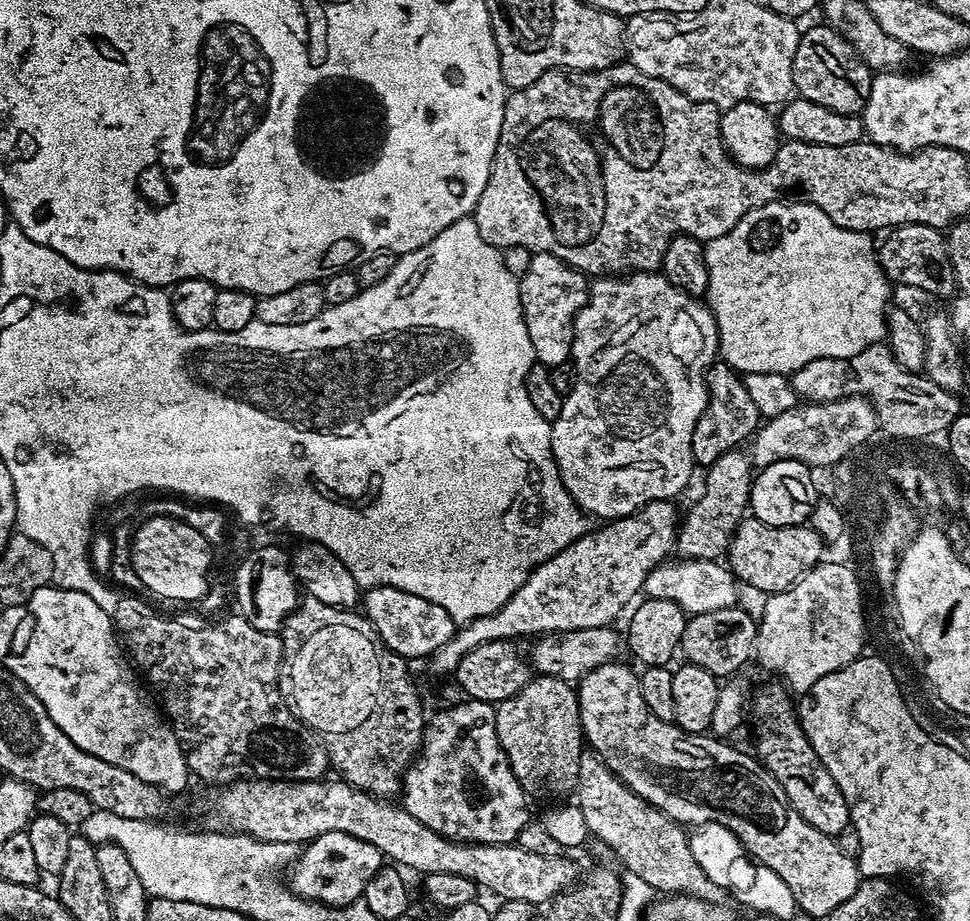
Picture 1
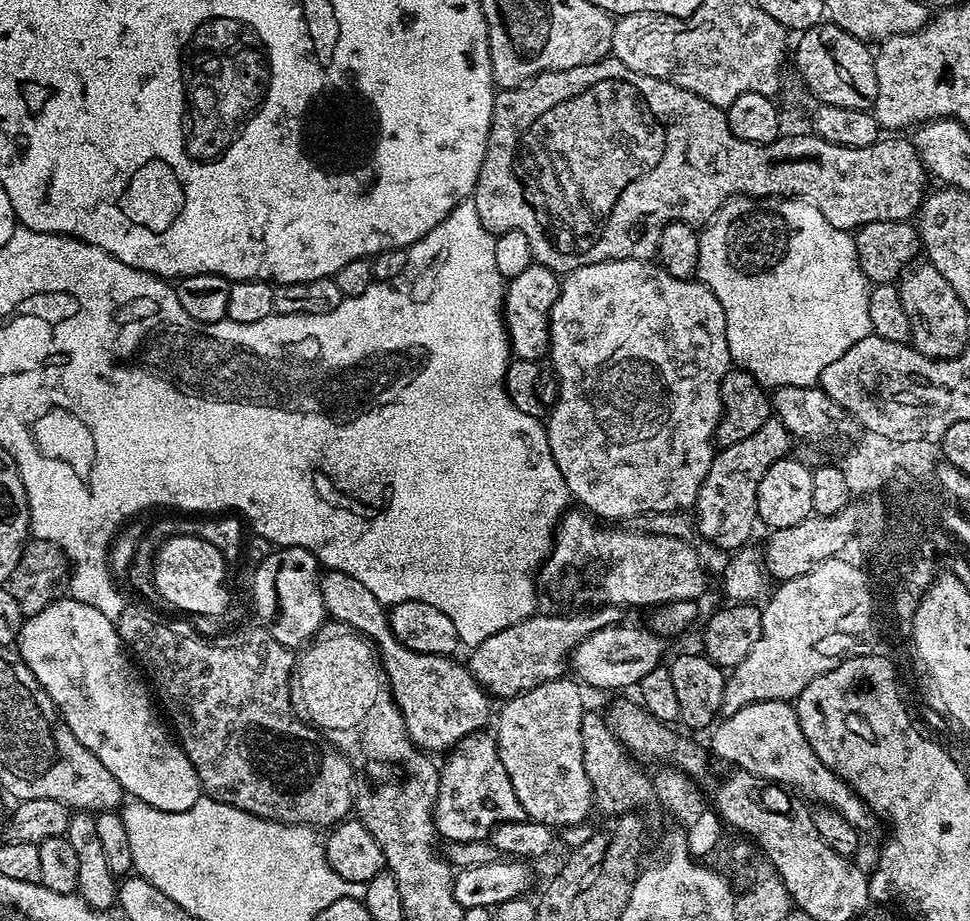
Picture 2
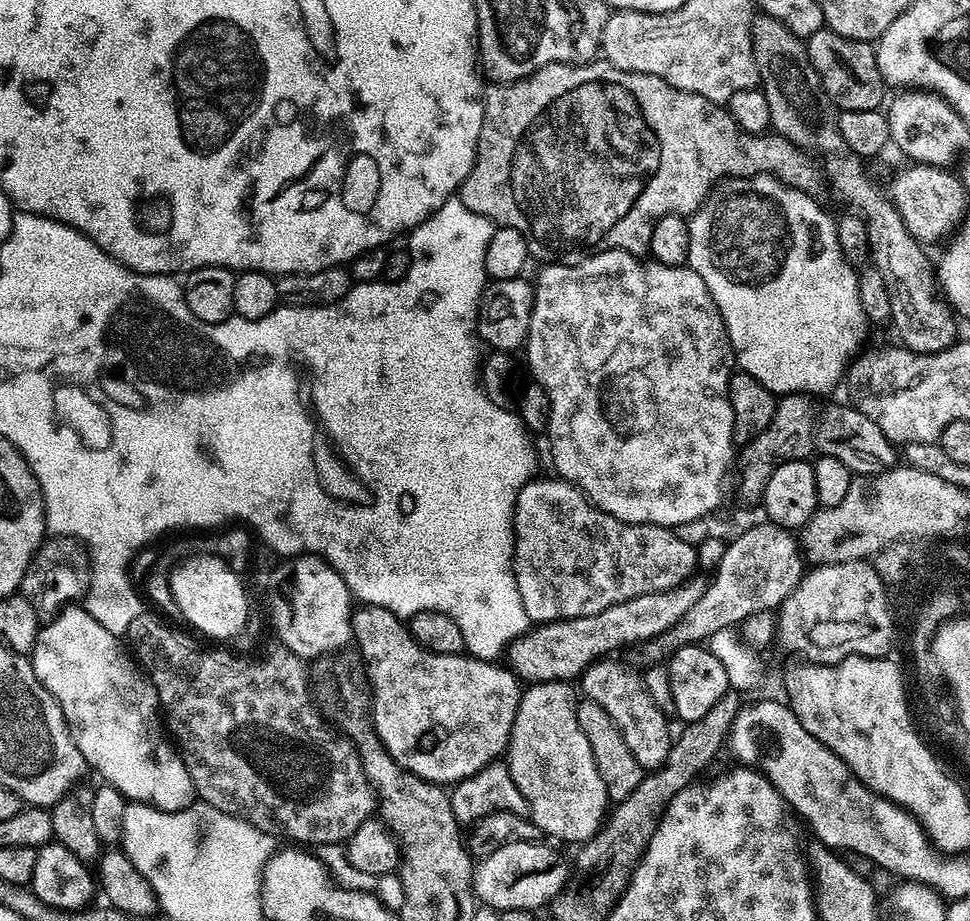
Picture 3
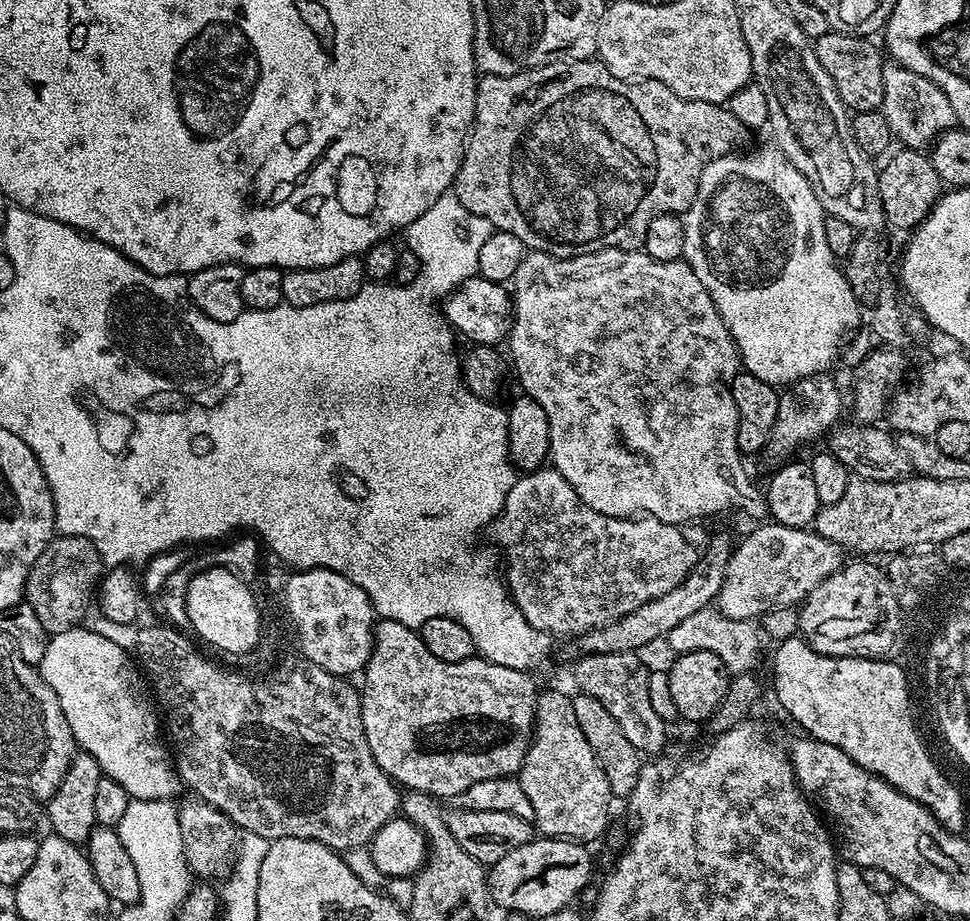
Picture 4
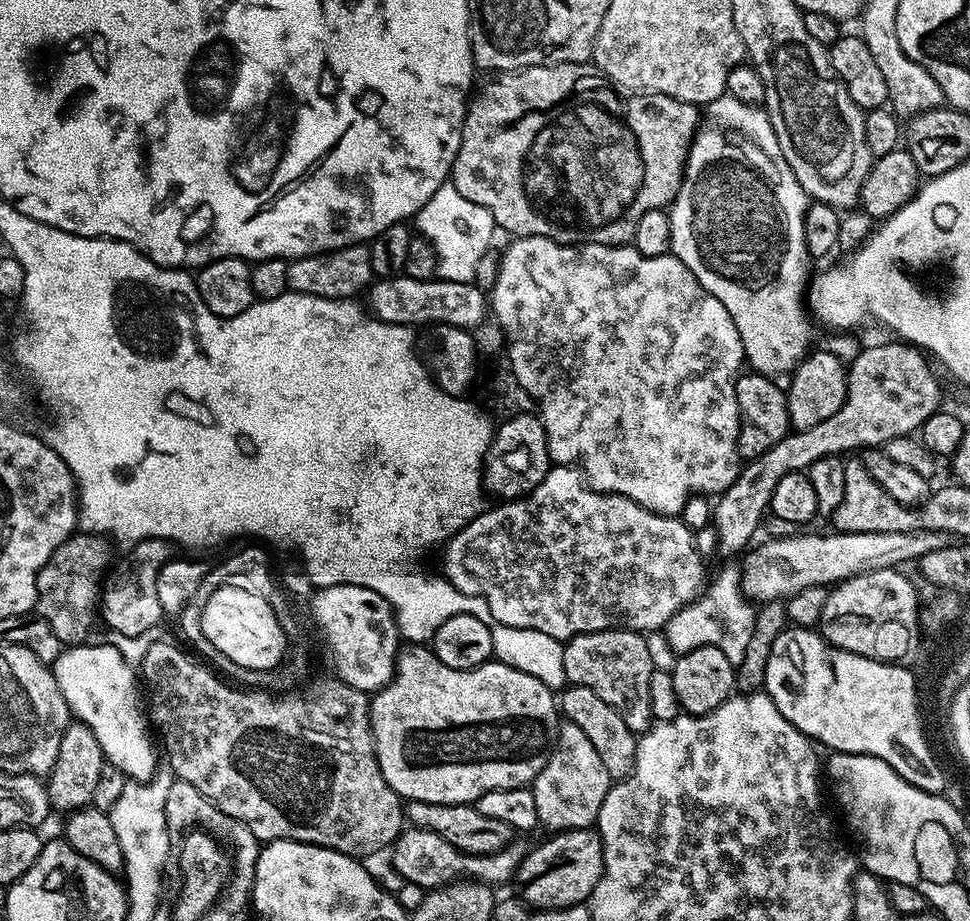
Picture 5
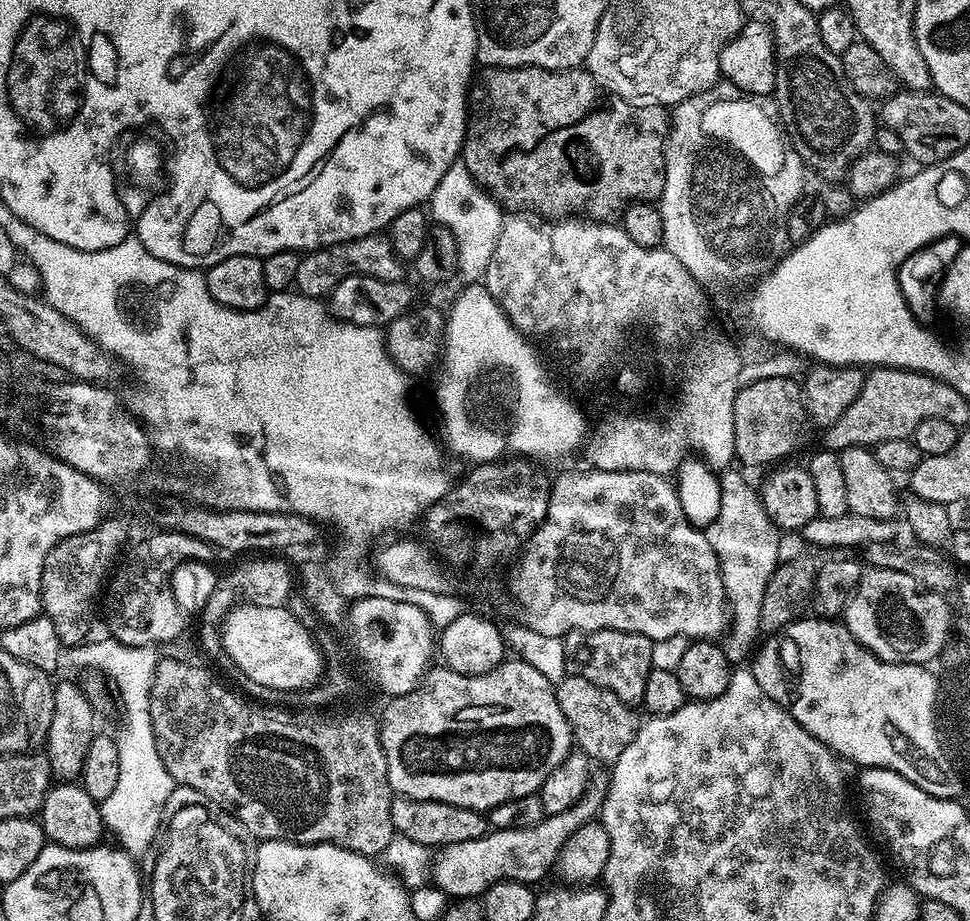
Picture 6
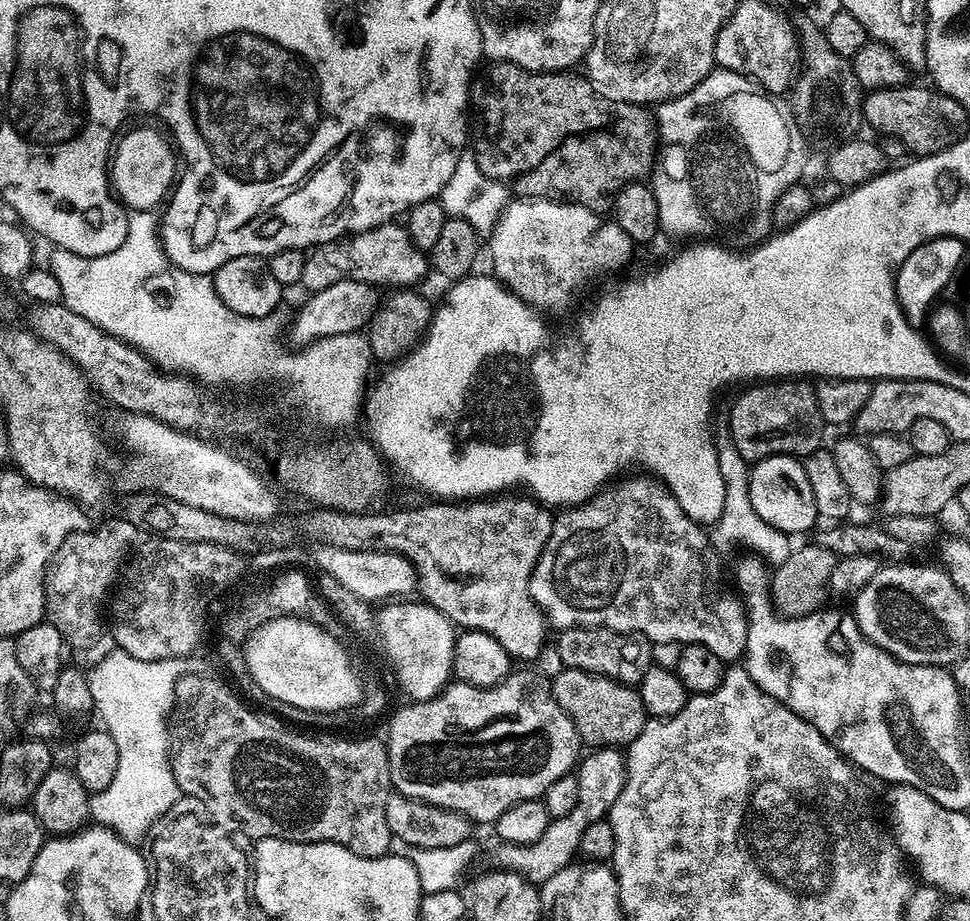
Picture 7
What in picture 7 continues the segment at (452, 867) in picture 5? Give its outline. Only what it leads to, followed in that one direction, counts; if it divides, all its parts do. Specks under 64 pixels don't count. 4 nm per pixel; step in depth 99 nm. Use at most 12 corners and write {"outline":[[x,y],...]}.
{"outline":[[621,749],[578,764],[578,798],[529,844],[497,843],[501,869],[539,886],[577,859],[628,773]]}

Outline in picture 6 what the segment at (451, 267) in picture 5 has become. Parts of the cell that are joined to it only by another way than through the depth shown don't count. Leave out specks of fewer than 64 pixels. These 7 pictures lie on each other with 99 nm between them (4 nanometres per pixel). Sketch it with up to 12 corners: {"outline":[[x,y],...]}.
{"outline":[[462,162],[430,201],[459,279],[483,281],[506,216]]}

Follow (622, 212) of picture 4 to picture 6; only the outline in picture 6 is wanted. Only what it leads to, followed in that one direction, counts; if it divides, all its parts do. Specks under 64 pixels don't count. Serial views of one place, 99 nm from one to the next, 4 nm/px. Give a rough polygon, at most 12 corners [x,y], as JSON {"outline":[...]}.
{"outline":[[583,67],[489,68],[462,163],[505,209],[612,222],[670,116]]}

